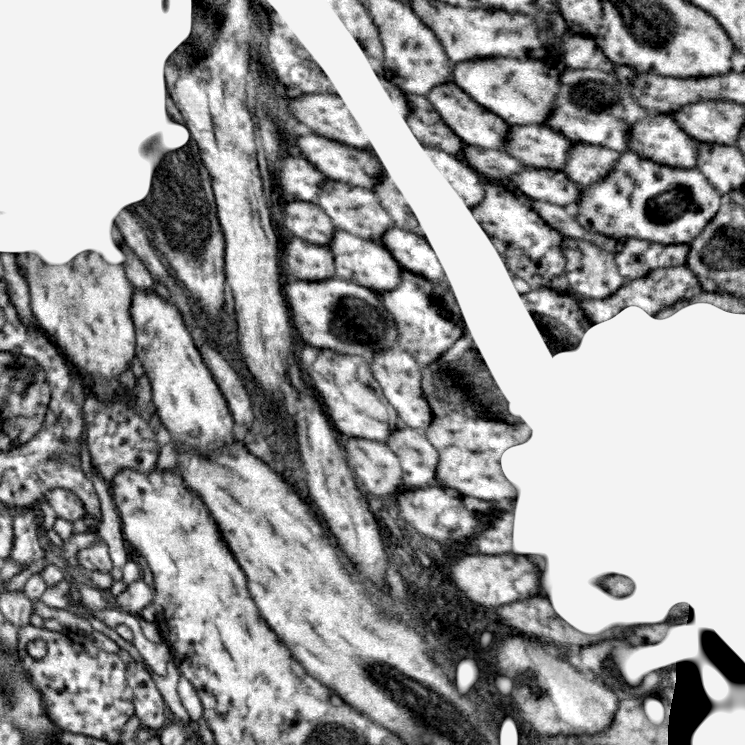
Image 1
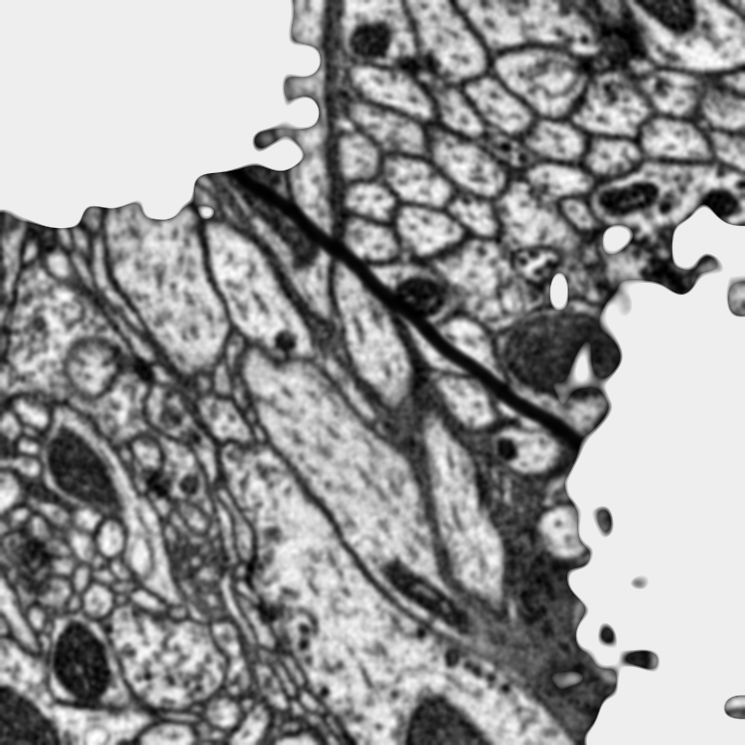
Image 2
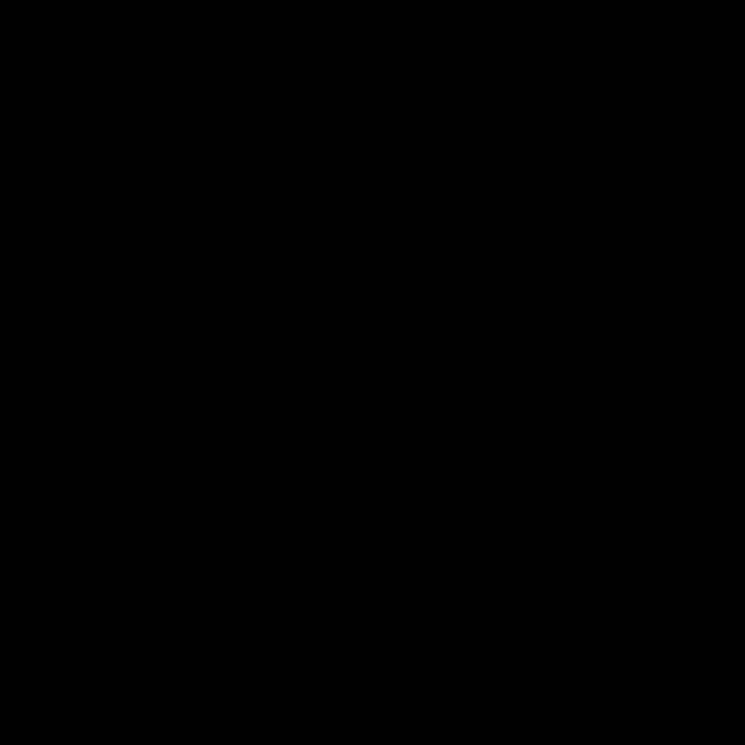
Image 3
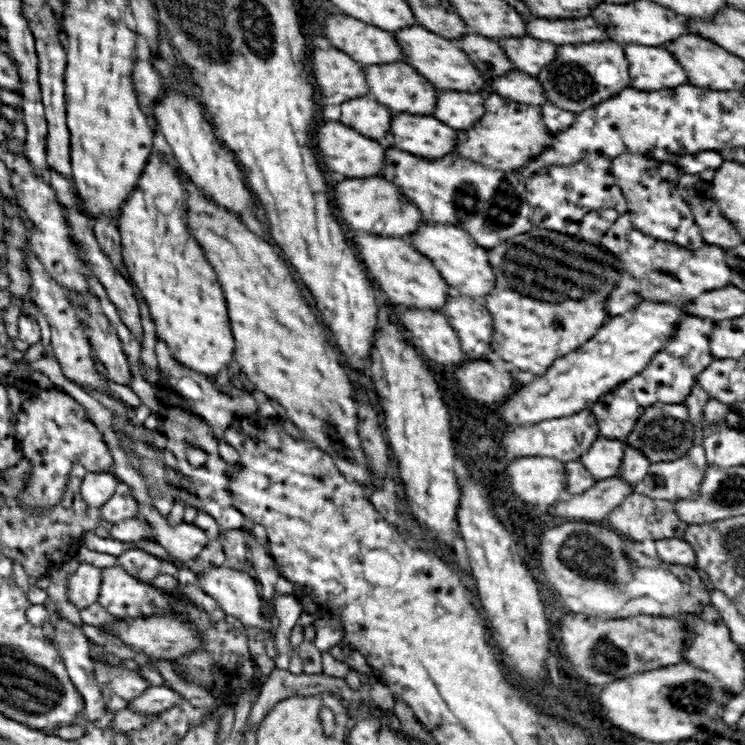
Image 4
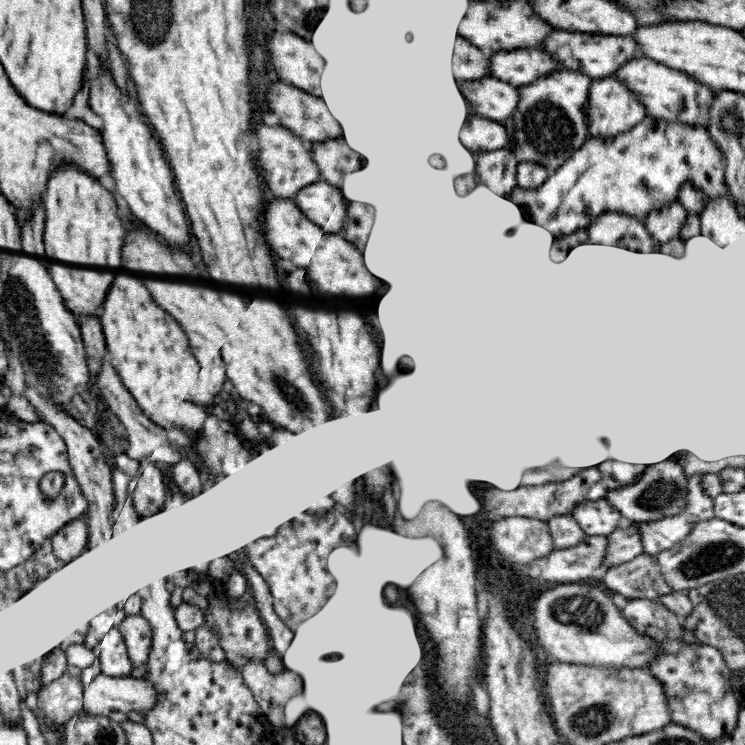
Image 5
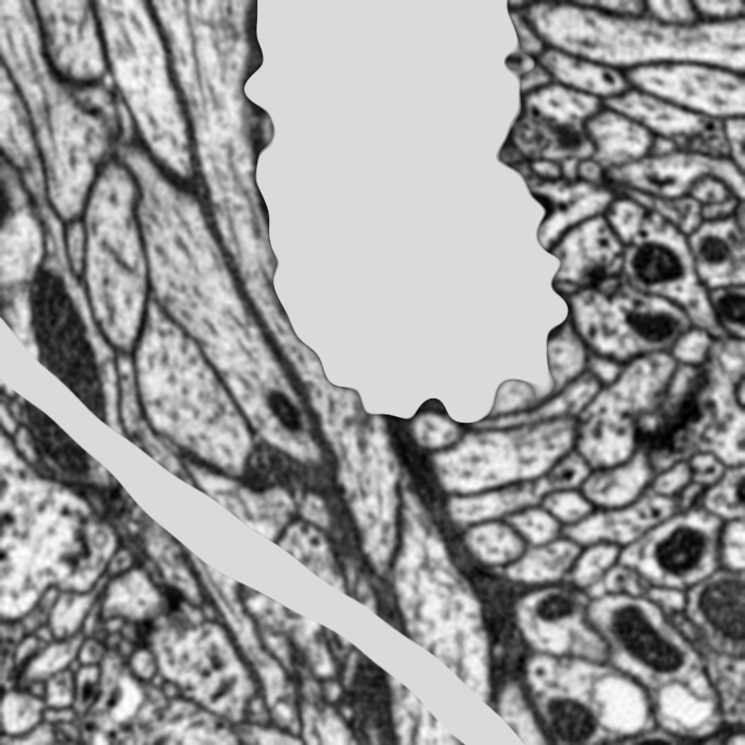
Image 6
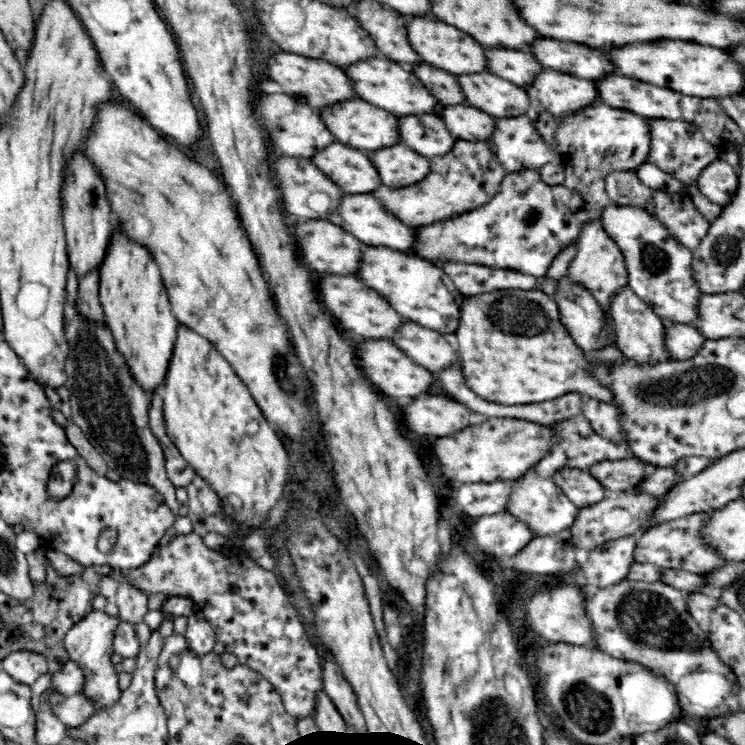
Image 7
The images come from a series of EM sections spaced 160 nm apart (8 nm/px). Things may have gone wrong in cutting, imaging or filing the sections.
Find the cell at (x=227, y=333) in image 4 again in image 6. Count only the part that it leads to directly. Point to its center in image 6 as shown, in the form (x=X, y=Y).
(x=184, y=400)

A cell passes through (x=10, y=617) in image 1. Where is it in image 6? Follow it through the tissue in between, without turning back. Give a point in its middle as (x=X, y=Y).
(x=18, y=711)

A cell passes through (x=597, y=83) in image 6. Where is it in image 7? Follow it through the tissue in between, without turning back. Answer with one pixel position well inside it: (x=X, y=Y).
(x=573, y=59)

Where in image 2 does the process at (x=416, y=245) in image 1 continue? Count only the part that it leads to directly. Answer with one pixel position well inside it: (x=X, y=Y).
(x=475, y=213)

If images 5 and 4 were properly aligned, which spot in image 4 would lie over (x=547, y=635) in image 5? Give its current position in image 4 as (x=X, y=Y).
(x=545, y=578)

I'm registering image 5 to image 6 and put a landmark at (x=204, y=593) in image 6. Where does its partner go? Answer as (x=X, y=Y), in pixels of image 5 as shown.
(x=242, y=563)

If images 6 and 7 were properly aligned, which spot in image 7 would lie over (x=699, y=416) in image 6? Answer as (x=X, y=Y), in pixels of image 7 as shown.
(x=715, y=412)

